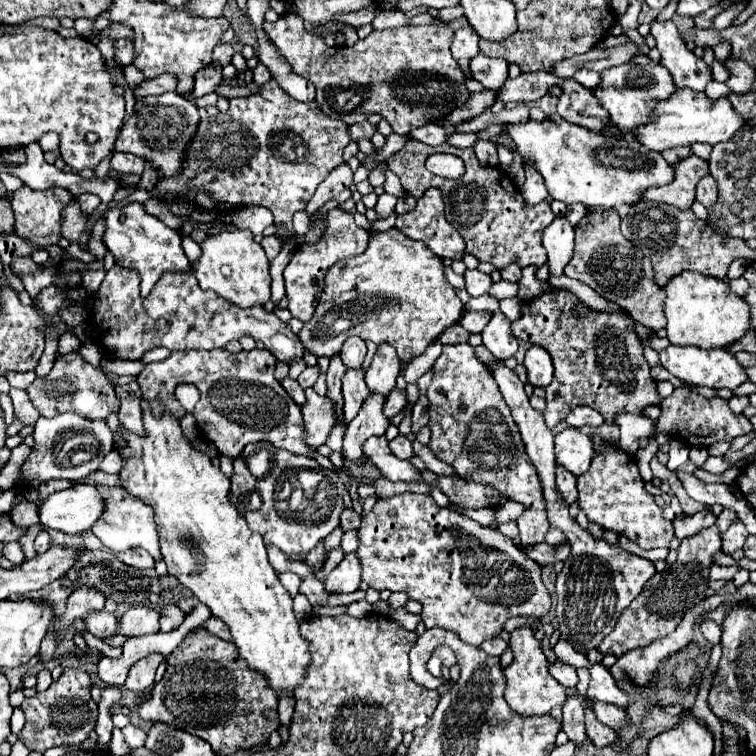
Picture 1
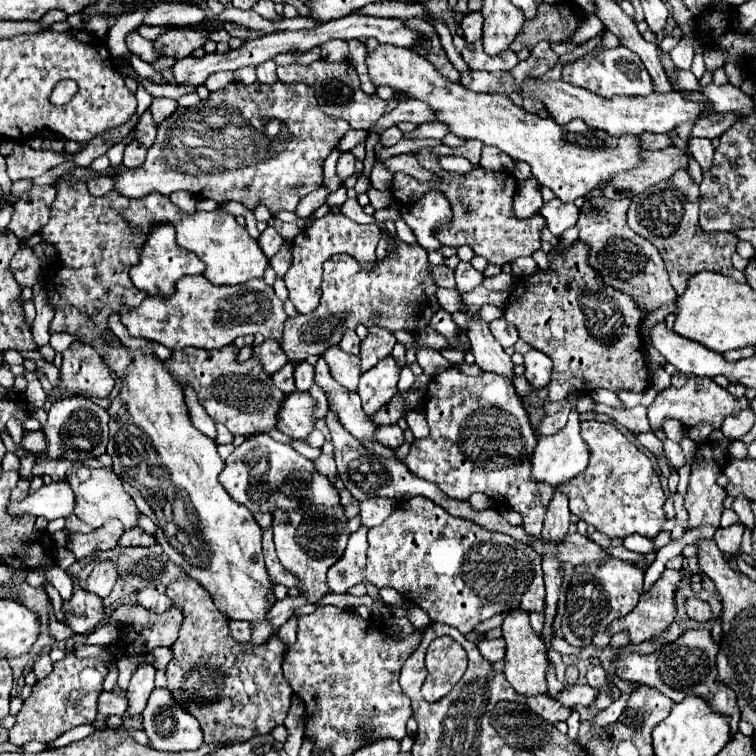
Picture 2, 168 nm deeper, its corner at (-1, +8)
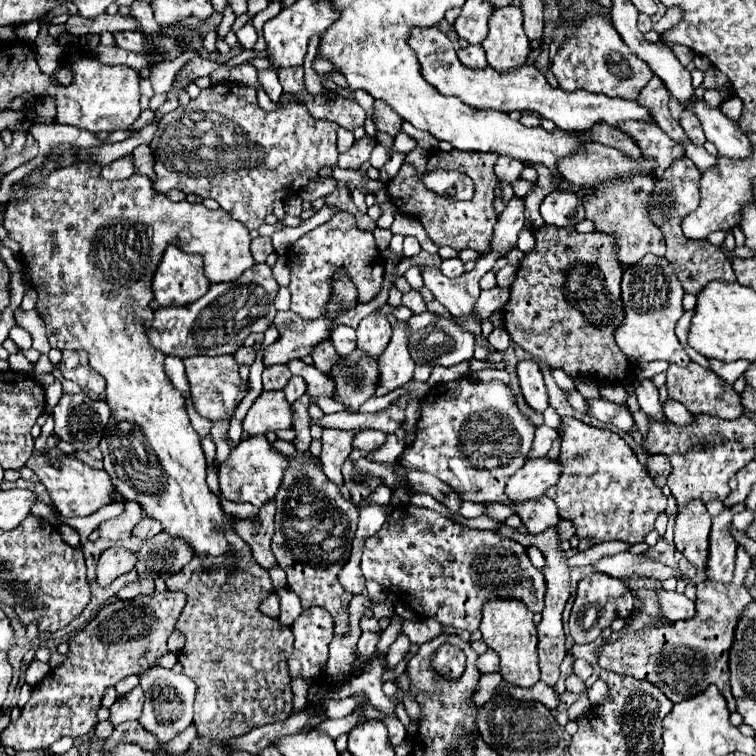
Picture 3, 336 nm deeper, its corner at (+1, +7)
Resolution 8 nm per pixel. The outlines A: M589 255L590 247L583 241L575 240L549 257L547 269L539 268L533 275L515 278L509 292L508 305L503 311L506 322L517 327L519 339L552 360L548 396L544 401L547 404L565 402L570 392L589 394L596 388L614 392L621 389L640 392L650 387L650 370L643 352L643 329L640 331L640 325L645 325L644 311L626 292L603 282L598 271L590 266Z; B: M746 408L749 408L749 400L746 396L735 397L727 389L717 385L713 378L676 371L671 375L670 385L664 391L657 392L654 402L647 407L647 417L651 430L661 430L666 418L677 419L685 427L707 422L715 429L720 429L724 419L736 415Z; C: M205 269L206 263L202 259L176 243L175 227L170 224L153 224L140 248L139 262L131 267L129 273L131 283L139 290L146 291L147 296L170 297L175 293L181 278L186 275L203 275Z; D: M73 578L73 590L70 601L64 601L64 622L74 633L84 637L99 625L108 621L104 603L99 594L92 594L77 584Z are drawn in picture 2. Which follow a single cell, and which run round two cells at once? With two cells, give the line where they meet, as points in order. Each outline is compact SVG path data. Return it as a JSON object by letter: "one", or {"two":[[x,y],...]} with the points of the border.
{"A":"one","B":"one","C":"one","D":"one"}

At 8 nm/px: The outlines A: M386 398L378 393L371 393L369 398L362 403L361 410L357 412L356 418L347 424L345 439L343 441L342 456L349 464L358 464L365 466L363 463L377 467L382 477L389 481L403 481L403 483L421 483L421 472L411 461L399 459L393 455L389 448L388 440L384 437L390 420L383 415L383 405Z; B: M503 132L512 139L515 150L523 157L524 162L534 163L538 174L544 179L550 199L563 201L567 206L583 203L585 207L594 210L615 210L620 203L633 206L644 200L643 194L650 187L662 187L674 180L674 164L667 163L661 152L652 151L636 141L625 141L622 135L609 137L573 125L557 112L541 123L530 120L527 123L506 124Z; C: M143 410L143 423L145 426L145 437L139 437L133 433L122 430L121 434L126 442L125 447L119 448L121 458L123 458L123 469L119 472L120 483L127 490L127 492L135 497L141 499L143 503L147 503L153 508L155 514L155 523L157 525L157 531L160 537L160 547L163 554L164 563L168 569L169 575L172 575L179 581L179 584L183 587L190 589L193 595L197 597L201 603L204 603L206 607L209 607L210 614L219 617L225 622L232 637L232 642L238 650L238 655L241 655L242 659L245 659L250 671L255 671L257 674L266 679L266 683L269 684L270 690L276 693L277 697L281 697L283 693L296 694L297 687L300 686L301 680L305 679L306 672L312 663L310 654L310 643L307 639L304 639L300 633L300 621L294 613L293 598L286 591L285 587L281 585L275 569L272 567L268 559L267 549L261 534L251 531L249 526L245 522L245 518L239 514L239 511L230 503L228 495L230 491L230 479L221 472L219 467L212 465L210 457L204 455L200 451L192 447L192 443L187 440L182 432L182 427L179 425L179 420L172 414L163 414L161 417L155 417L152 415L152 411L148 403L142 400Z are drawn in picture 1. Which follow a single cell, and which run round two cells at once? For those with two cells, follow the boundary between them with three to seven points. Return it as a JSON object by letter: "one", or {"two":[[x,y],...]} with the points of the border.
{"A":{"two":[[383,436],[374,435],[362,444],[361,449],[368,462]]},"B":"one","C":"one"}

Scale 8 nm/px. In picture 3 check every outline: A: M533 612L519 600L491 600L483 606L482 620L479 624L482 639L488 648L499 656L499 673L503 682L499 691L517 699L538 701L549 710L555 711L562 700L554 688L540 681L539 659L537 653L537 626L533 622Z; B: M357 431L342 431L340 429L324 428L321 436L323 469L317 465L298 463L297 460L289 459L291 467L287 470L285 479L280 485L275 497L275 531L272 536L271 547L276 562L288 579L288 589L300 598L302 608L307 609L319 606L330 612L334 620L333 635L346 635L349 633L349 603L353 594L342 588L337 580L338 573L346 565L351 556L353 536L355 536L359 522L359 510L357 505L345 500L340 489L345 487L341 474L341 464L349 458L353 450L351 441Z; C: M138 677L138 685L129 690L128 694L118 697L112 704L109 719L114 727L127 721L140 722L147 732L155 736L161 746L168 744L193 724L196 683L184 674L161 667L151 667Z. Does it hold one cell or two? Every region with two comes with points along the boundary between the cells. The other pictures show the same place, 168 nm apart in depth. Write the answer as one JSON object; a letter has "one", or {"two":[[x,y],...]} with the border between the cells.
{"A":{"two":[[539,681],[529,687],[514,686],[505,681],[503,682]]},"B":{"two":[[323,469],[323,473],[339,489]]},"C":{"two":[[139,683],[143,691],[144,701],[137,721]]}}

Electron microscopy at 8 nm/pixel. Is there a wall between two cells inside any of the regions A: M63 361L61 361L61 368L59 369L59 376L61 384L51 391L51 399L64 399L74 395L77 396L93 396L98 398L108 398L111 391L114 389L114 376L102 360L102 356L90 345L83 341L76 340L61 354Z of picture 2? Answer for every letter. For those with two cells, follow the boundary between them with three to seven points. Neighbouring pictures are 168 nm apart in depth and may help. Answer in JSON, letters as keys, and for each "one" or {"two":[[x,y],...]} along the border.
{"A":"one"}

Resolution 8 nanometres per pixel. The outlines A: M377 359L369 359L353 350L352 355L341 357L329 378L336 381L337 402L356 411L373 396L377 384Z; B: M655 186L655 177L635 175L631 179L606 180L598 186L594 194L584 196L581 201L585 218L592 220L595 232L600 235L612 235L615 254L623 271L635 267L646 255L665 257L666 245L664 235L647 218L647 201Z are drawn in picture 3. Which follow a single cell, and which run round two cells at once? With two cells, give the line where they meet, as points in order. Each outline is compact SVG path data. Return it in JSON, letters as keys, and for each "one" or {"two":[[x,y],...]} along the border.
{"A":"one","B":"one"}

